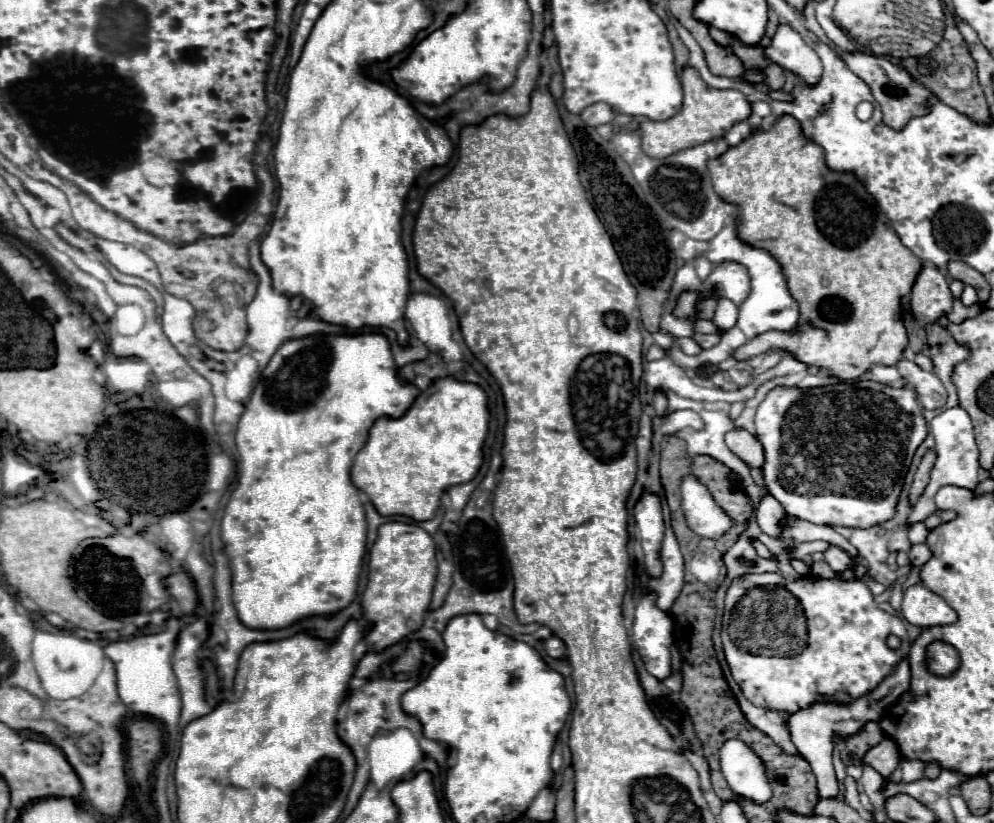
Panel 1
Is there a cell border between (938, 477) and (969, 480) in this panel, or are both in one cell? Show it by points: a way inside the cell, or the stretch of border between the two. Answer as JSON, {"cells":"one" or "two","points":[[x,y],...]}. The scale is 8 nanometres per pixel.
{"cells":"one","points":[[953,478]]}

